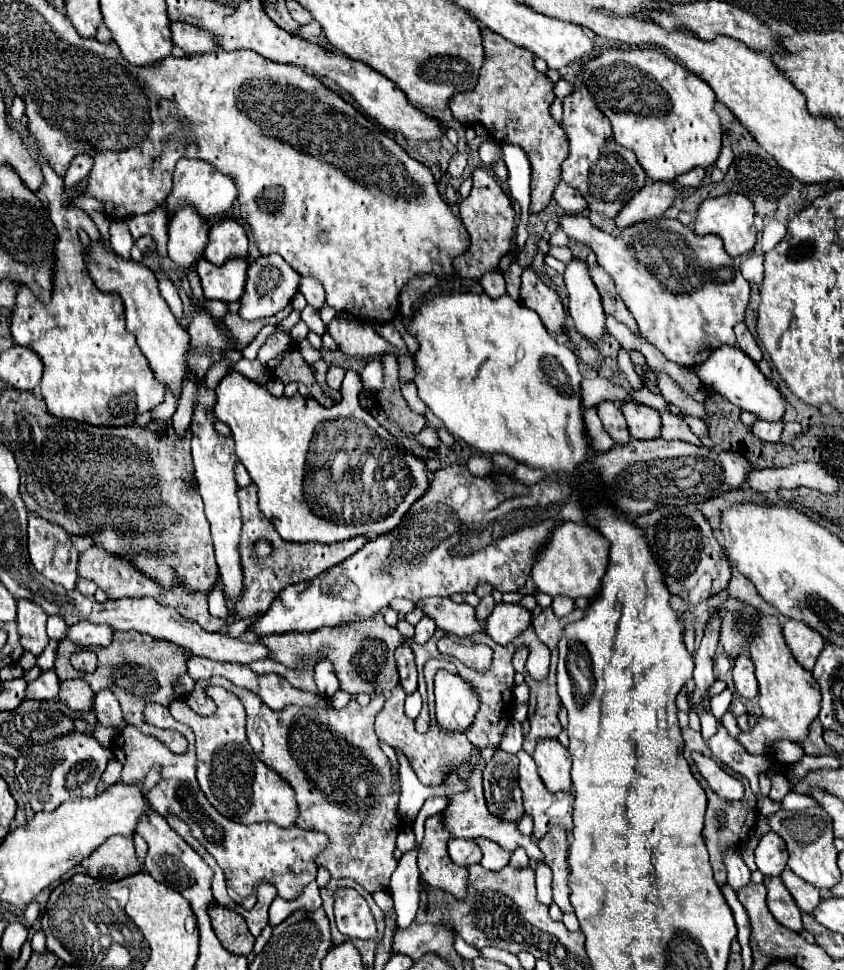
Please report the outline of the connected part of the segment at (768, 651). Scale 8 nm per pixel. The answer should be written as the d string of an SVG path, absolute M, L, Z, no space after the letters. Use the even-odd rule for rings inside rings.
M762 616L758 620L758 626L762 630L760 636L756 636L750 642L750 654L756 666L756 680L760 684L758 704L760 704L760 720L750 732L740 732L736 738L750 754L764 754L766 746L774 744L776 740L790 740L790 742L804 742L810 732L810 722L818 718L820 710L820 690L812 676L812 672L806 672L798 662L790 656L790 650L784 642L782 628L778 624L776 616Z

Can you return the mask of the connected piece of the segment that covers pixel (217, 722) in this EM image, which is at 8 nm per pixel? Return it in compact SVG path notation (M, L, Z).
M208 686L206 696L216 702L216 712L212 716L198 716L182 700L170 702L172 716L188 724L196 734L196 754L198 754L198 782L210 804L226 818L240 824L254 822L274 822L282 828L290 828L296 822L298 806L294 790L290 784L270 770L252 750L246 738L246 712L242 702L228 690L218 686Z

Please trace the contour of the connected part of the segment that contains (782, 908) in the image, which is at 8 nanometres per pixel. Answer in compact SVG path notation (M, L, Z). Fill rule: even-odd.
M764 878L764 886L768 890L768 906L770 912L774 914L774 918L778 922L782 922L782 926L794 930L794 932L802 932L802 914L798 904L794 902L792 894L786 890L786 886L782 884L780 878Z

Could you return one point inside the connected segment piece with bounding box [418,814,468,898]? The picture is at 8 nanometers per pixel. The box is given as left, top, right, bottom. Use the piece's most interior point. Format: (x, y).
(438, 870)

